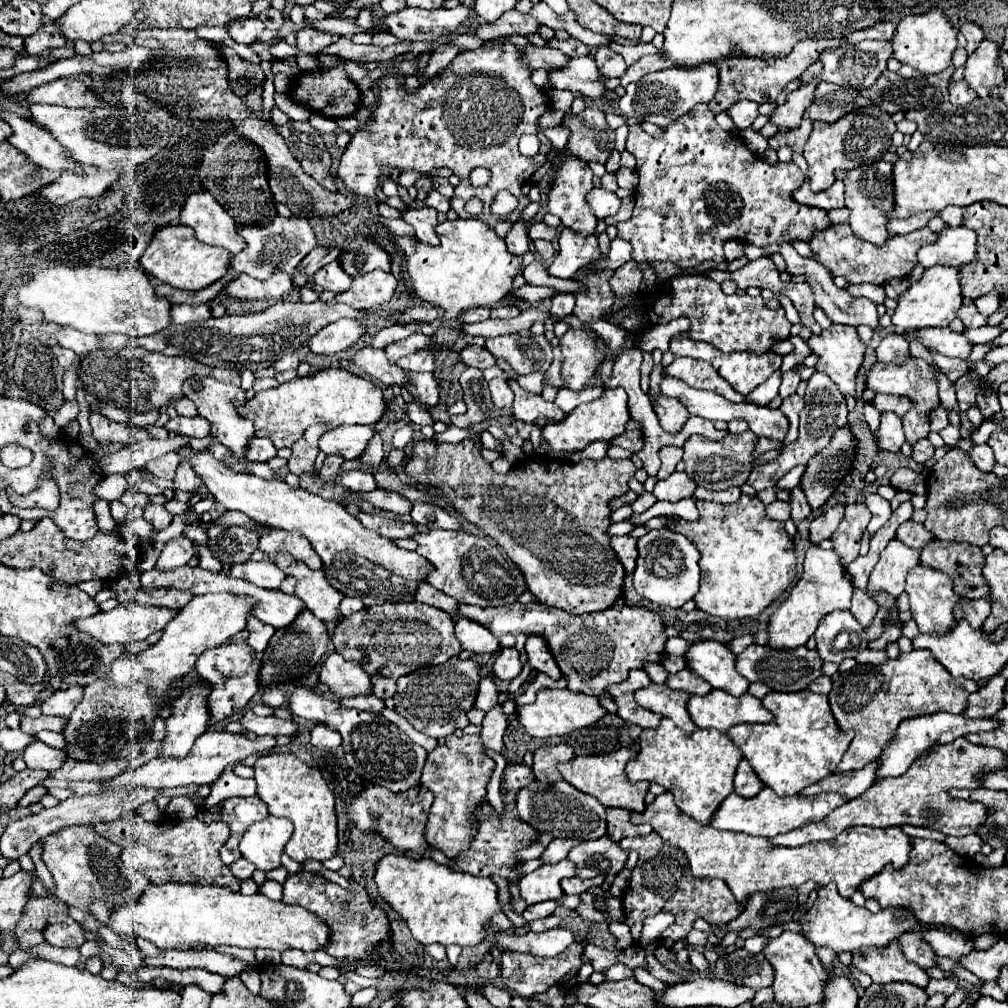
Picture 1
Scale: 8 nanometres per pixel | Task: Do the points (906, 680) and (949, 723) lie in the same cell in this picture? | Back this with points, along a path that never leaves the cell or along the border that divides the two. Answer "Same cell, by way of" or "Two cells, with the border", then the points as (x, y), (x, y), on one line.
Two cells, with the border (877, 761), (877, 758), (885, 751), (889, 742), (894, 740), (899, 724), (903, 720), (945, 712), (964, 714)

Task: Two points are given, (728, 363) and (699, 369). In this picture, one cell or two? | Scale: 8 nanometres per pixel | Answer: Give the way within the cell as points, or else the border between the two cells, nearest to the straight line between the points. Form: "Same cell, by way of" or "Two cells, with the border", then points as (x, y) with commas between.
Two cells, with the border (676, 357), (689, 357), (699, 360), (706, 360), (735, 390), (737, 390), (737, 392), (740, 392), (743, 396), (746, 397)

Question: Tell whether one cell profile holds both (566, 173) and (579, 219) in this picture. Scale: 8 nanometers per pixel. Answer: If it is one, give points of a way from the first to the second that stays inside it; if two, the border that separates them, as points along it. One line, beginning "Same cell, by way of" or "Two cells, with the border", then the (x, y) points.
Same cell, by way of (577, 189)

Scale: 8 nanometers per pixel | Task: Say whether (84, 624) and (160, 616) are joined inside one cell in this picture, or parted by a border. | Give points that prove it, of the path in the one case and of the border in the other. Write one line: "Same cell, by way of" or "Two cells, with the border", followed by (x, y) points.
Same cell, by way of (122, 620)

